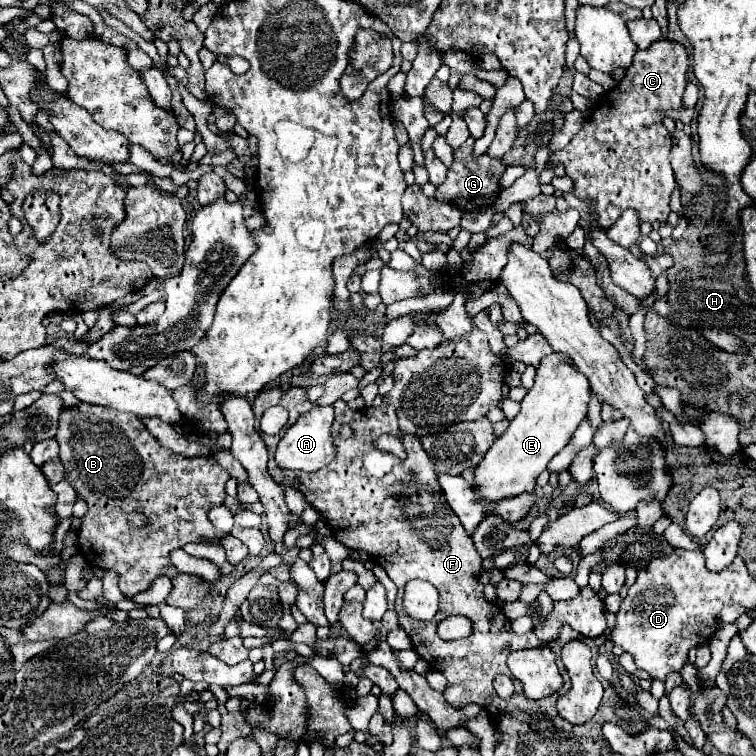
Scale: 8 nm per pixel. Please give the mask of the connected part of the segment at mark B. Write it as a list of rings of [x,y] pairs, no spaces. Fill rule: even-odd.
[[[80,402],[76,406],[64,408],[60,412],[56,440],[60,444],[60,460],[64,466],[66,480],[74,486],[78,496],[88,504],[88,512],[82,518],[82,526],[78,530],[80,552],[84,554],[88,564],[118,572],[120,590],[128,598],[148,590],[154,578],[162,574],[170,576],[174,584],[172,594],[166,598],[170,606],[180,606],[186,610],[188,606],[196,606],[200,598],[206,598],[208,586],[200,584],[196,576],[178,574],[168,554],[176,548],[182,548],[186,542],[220,540],[224,536],[222,532],[216,532],[208,522],[208,510],[224,502],[226,498],[224,484],[230,478],[230,474],[222,466],[218,466],[218,462],[212,458],[194,458],[194,468],[192,468],[190,458],[172,454],[170,450],[162,448],[158,440],[148,432],[144,422],[140,418],[134,418],[134,414],[116,414],[104,406],[94,406],[94,404]],[[130,512],[142,512],[148,518],[148,524],[142,528],[128,526],[126,514]]]

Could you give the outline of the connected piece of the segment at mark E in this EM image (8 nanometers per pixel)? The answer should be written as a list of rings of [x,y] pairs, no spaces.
[[[552,352],[544,356],[536,368],[534,386],[520,402],[520,412],[510,422],[508,430],[492,444],[484,460],[476,468],[474,486],[478,488],[478,500],[504,500],[522,492],[532,492],[536,478],[546,470],[548,462],[570,442],[572,434],[588,414],[586,398],[590,398],[590,386],[584,374],[576,370],[570,356]]]

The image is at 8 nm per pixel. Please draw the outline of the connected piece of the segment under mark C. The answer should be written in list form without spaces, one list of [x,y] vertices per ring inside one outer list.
[[[662,38],[646,50],[638,50],[622,82],[596,104],[568,146],[550,156],[548,166],[562,164],[566,168],[566,174],[576,182],[576,198],[592,204],[596,226],[602,230],[612,226],[628,208],[636,210],[640,222],[666,222],[670,192],[676,182],[670,168],[672,136],[662,124],[662,116],[666,110],[682,108],[686,72],[688,54],[678,42]]]

